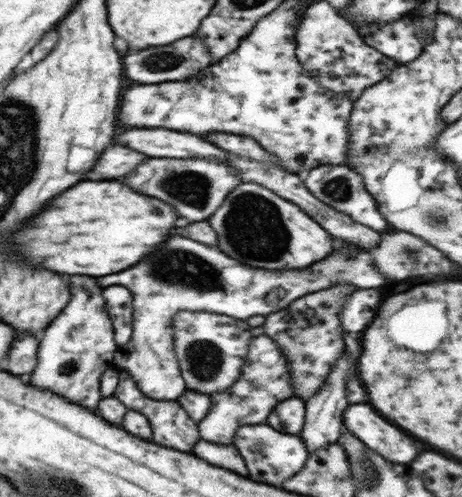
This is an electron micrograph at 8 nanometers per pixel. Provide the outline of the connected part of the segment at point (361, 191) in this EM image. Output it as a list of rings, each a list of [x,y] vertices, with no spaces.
[[[346,164],[320,165],[309,170],[303,176],[306,188],[308,188],[320,202],[328,204],[333,210],[340,210],[340,213],[348,214],[349,218],[352,218],[355,222],[370,227],[379,233],[391,228],[386,224],[387,221],[378,211],[378,202],[376,202],[376,200],[372,198],[372,195],[368,194],[366,188],[364,188],[362,176],[346,166]]]

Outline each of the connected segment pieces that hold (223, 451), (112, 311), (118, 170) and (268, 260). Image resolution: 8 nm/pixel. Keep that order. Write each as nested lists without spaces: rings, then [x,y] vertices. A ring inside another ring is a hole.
[[[200,440],[196,444],[194,454],[198,458],[206,460],[208,464],[214,464],[214,466],[220,466],[220,468],[226,468],[226,470],[232,470],[232,472],[236,472],[240,476],[248,476],[246,464],[244,464],[242,456],[238,454],[238,450],[234,446],[216,446],[216,444],[210,444],[210,442]]]
[[[108,286],[104,288],[106,310],[112,319],[116,345],[122,346],[132,338],[132,292],[124,286]]]
[[[110,146],[108,150],[104,150],[104,154],[100,156],[104,160],[96,162],[96,170],[92,170],[92,174],[88,174],[88,180],[112,180],[120,176],[126,176],[130,172],[136,170],[136,166],[146,160],[148,156],[144,156],[142,152],[130,150],[126,146]]]
[[[254,182],[240,183],[231,190],[208,222],[218,236],[218,248],[254,268],[300,270],[324,260],[334,250],[334,238],[318,222],[293,202]]]

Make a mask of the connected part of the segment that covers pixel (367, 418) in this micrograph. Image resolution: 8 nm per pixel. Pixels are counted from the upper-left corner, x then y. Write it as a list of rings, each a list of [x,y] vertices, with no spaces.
[[[349,404],[343,414],[343,426],[370,450],[393,463],[408,464],[416,458],[420,448],[426,448],[416,442],[412,446],[412,438],[386,422],[368,404]]]

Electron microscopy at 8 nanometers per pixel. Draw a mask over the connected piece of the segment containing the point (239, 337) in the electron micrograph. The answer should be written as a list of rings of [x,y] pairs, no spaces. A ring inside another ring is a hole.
[[[180,310],[172,325],[176,357],[187,390],[210,396],[224,392],[240,378],[249,351],[249,340],[255,337],[247,321],[212,312]]]

